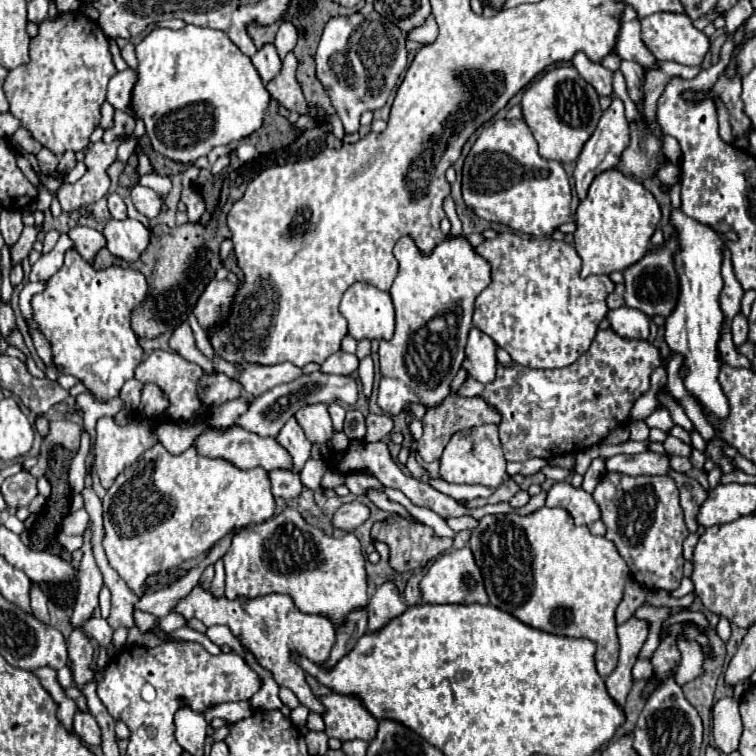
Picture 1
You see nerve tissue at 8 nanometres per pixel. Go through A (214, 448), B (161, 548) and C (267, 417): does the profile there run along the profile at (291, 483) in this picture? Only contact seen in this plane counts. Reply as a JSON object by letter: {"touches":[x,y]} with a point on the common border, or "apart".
{"A":{"touches":[281,468]},"B":{"touches":[270,485]},"C":"apart"}

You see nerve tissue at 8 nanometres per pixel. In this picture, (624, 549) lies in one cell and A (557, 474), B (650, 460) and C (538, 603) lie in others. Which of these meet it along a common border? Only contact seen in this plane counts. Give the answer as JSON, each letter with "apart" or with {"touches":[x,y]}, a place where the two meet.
{"A":"apart","B":{"touches":[637,475]},"C":{"touches":[619,554]}}

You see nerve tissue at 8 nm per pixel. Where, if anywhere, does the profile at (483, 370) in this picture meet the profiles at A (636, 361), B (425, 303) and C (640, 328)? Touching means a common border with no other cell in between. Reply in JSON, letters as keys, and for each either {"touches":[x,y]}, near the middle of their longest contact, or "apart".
{"A":{"touches":[486,382]},"B":{"touches":[465,346]},"C":"apart"}

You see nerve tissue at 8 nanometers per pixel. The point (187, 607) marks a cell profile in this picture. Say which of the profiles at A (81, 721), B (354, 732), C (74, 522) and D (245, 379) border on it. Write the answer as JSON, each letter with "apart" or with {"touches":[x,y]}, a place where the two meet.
{"A":"apart","B":{"touches":[323,705]},"C":"apart","D":"apart"}

